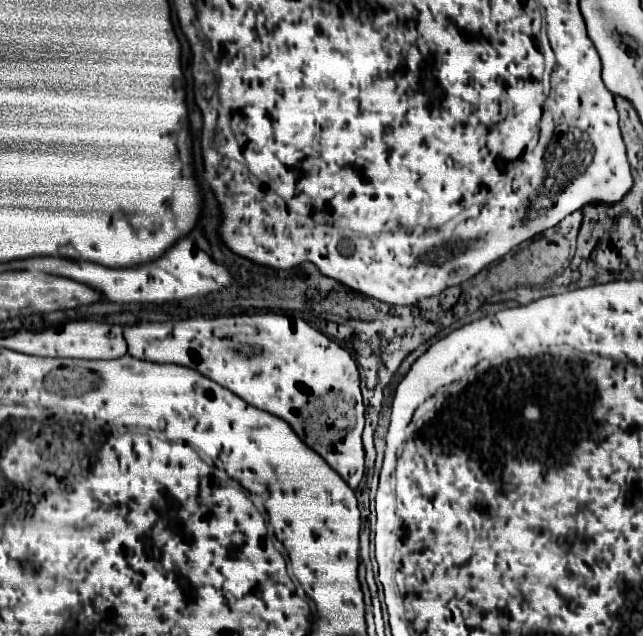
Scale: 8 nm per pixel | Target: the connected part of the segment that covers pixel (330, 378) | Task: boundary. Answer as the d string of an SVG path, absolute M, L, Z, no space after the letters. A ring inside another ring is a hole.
M261 311L260 313L241 313L232 315L220 315L213 318L207 318L203 316L189 317L179 320L165 321L165 323L135 323L135 325L127 325L123 327L123 337L127 341L127 347L129 347L129 355L135 357L135 359L143 359L143 361L151 361L151 363L175 363L175 365L183 365L183 367L189 367L189 369L195 369L199 371L201 375L209 377L211 381L219 383L221 387L233 391L235 395L239 395L243 401L247 401L249 405L257 407L257 409L263 409L275 417L281 417L283 421L287 421L291 425L291 429L295 429L295 433L299 435L299 439L309 445L315 453L319 453L343 479L345 483L355 489L361 479L363 479L363 473L365 473L365 467L363 467L363 457L365 457L365 451L363 451L363 443L361 443L361 433L363 433L363 427L365 427L365 405L363 405L363 397L361 397L361 389L359 389L359 371L357 371L357 363L353 361L353 357L349 355L349 351L341 344L335 343L335 341L327 335L323 334L309 322L305 321L300 316L296 319L289 319L289 317L281 312L274 311ZM325 391L327 395L347 395L347 403L351 403L351 427L339 427L339 423L331 423L331 427L325 423L323 419L323 401L325 401Z

